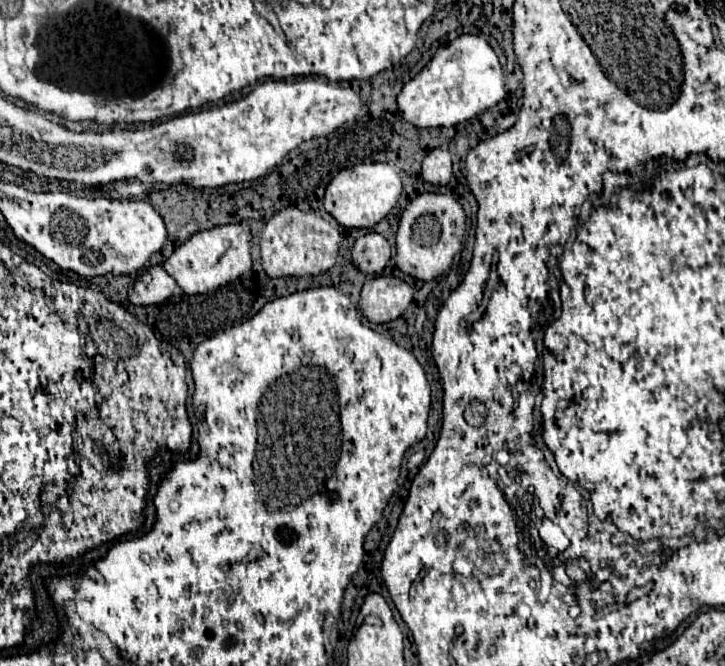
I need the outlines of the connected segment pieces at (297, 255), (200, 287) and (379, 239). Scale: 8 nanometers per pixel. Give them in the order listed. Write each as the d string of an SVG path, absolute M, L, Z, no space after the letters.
M296 207L278 211L264 227L260 239L262 267L268 277L304 277L328 271L340 251L340 231L314 213L304 213Z
M218 225L206 231L198 231L180 247L176 247L176 251L164 261L164 269L168 271L168 275L172 275L188 295L214 291L220 285L226 285L228 281L240 277L250 267L250 243L240 225Z
M368 233L356 239L352 261L362 273L380 273L390 261L390 243L380 233Z

